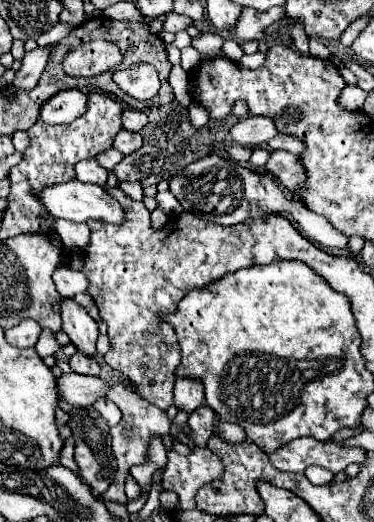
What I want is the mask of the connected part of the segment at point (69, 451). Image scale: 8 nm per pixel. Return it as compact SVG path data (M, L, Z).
M72 437L66 441L66 445L64 445L62 453L60 453L60 463L62 463L64 467L72 469L76 475L80 475L80 469L78 469L76 461L74 461L74 439L72 439Z

